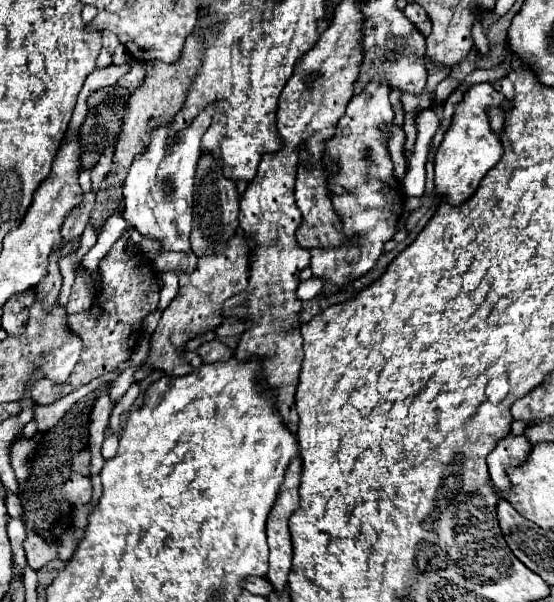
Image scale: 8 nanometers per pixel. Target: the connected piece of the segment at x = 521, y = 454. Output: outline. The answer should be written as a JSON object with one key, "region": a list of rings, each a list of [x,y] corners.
{"region":[[[507,435],[489,453],[487,465],[489,465],[489,473],[491,473],[491,481],[493,481],[495,493],[499,497],[501,497],[503,491],[511,491],[511,487],[513,487],[511,481],[509,481],[507,469],[519,467],[521,463],[525,463],[527,457],[529,457],[529,451],[531,451],[531,443],[523,435],[521,437]]]}

